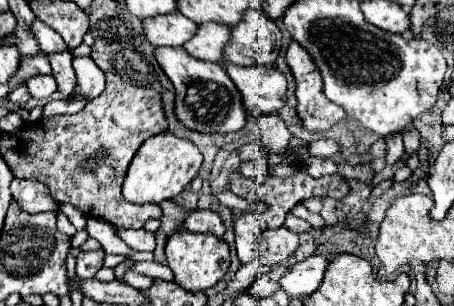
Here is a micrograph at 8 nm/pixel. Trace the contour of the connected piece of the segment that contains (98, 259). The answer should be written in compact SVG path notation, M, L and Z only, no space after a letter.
M103 249L81 251L77 255L77 273L88 273L89 278L93 278L97 271L103 267L103 257L105 257Z

